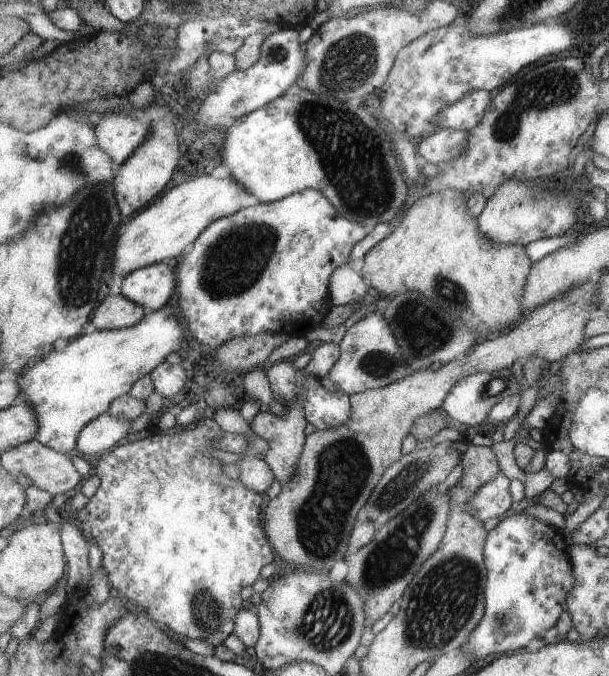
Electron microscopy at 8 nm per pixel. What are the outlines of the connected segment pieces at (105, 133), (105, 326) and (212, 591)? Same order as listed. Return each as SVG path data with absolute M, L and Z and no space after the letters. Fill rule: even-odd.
M109 113L96 126L100 148L118 165L129 161L153 130L151 123L130 118L125 113Z
M108 295L94 311L90 328L97 330L125 329L146 318L145 308L125 296Z
M196 420L187 428L169 430L165 432L154 432L151 436L133 442L124 441L118 444L114 449L103 456L99 456L96 460L96 468L92 473L96 474L101 480L100 487L96 494L92 496L86 506L81 510L73 510L65 508L59 526L70 523L72 526L79 528L83 537L90 544L97 545L103 552L103 560L101 562L104 567L105 574L109 578L112 590L130 605L137 609L141 609L151 618L159 627L167 630L176 638L181 639L202 639L212 643L215 647L223 645L225 638L234 634L236 630L236 619L243 610L243 598L241 598L241 590L246 586L255 584L255 581L261 578L261 570L265 564L270 564L275 558L273 554L273 546L267 540L266 530L263 530L261 524L261 506L266 502L266 498L260 493L254 492L246 488L239 480L231 480L223 474L221 470L222 462L211 460L207 456L200 454L201 450L209 447L217 450L216 442L225 433L218 423L212 420Z

